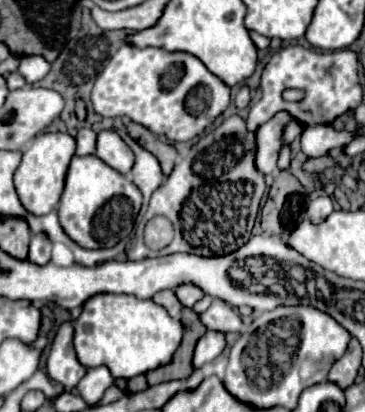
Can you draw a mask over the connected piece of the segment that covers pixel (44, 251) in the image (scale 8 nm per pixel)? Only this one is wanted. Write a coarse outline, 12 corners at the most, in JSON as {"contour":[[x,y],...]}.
{"contour":[[32,234],[28,260],[46,266],[52,244],[44,234]]}

